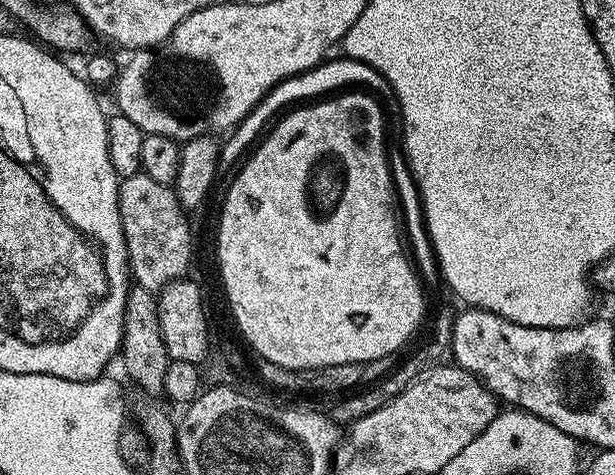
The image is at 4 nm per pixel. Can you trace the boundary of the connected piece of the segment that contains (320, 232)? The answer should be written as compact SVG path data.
M344 92L327 100L316 100L289 109L259 139L246 161L235 171L236 179L228 186L228 195L220 210L220 227L216 230L216 258L220 261L224 294L228 297L228 306L232 309L232 318L236 321L241 336L252 345L256 356L270 360L270 364L278 364L278 368L305 370L326 368L330 364L369 364L379 358L388 358L411 340L412 333L419 328L420 321L424 318L425 287L402 241L402 222L394 201L394 175L388 167L388 150L384 147L384 114L371 97L373 95L368 92Z

